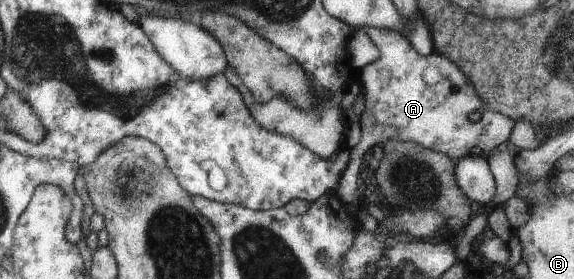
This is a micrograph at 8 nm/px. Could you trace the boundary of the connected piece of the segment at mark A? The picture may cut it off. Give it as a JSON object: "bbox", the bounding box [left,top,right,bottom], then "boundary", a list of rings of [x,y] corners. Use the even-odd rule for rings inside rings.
{"bbox":[333,27,514,213],"boundary":[[[368,27],[367,33],[376,43],[377,50],[381,52],[381,58],[377,58],[372,65],[364,66],[357,71],[356,75],[361,89],[360,97],[363,98],[363,114],[359,116],[361,124],[361,136],[359,142],[349,149],[349,158],[345,170],[341,173],[340,185],[333,191],[341,197],[344,205],[356,213],[358,207],[357,190],[355,177],[358,173],[359,164],[363,156],[374,146],[374,143],[383,143],[387,139],[395,139],[399,142],[416,142],[429,150],[441,150],[441,153],[448,155],[450,159],[457,159],[465,155],[482,155],[495,146],[505,142],[509,133],[512,132],[514,120],[508,115],[503,115],[497,111],[485,110],[483,100],[476,94],[475,88],[468,79],[467,75],[447,57],[441,53],[433,52],[427,56],[419,54],[411,43],[399,34],[397,30],[385,30],[385,28]],[[427,66],[434,66],[440,72],[440,80],[436,84],[427,84],[423,81],[423,70]],[[385,69],[389,73],[389,78],[383,80],[379,71]]]}

